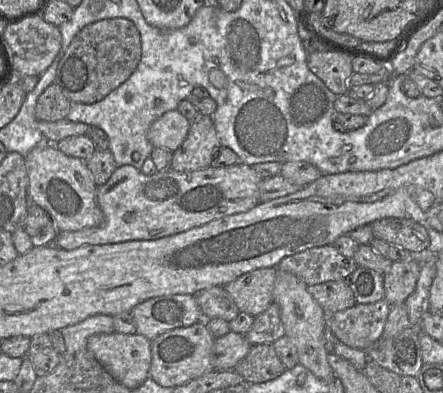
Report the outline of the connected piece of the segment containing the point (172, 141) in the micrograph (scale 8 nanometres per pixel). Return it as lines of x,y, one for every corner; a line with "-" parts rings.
177,109
157,118
147,131
147,139
154,148
175,151
185,140
191,122

